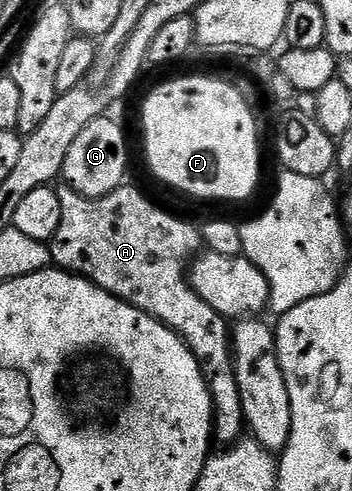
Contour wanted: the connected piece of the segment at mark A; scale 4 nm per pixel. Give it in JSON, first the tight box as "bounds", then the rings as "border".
{"bounds":[48,185,244,445],"border":[[[69,185],[59,186],[57,193],[62,216],[60,229],[56,229],[54,238],[48,243],[51,260],[61,270],[81,275],[100,289],[112,293],[117,299],[154,316],[166,327],[173,329],[186,342],[188,349],[202,366],[202,374],[208,377],[210,396],[214,402],[213,438],[217,442],[219,439],[222,445],[235,442],[243,434],[244,420],[232,362],[232,331],[227,320],[195,293],[188,278],[188,268],[203,246],[199,228],[169,215],[164,208],[157,207],[144,192],[129,185],[117,187],[112,193],[99,199],[88,199],[73,191]]]}

